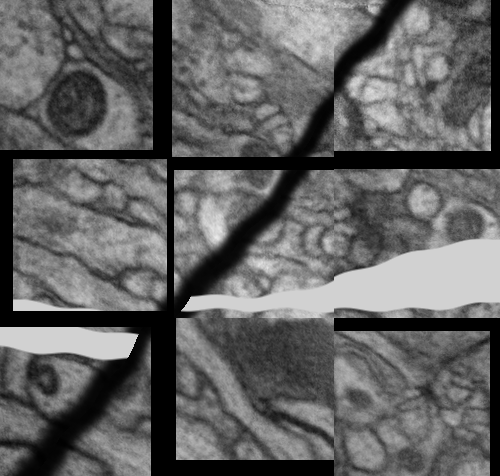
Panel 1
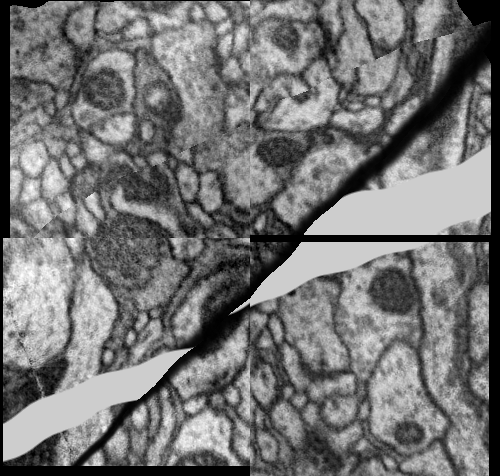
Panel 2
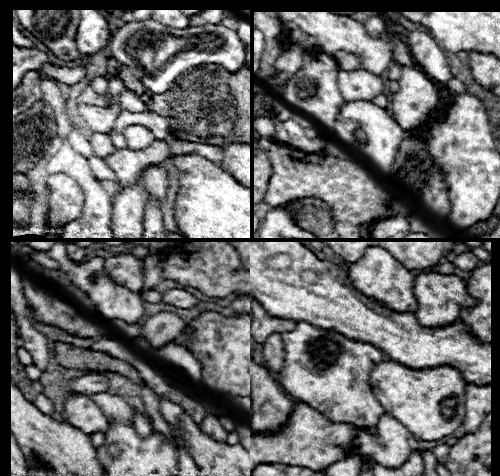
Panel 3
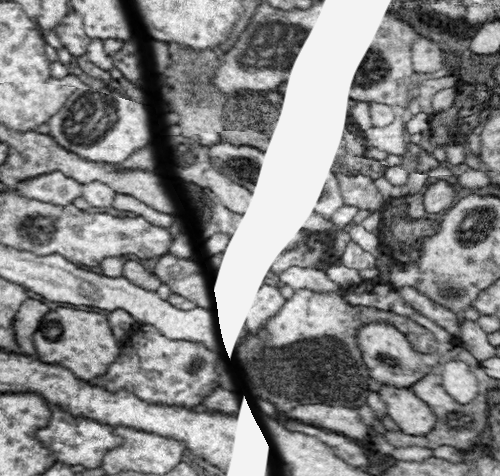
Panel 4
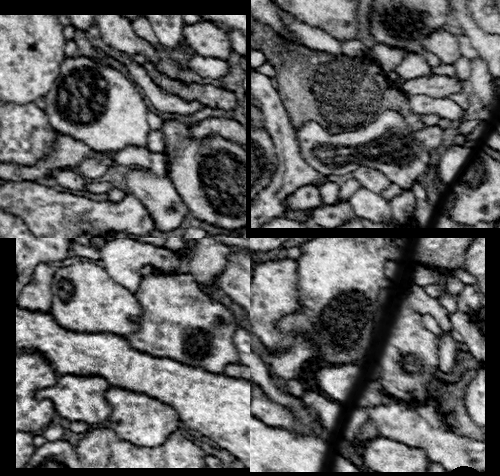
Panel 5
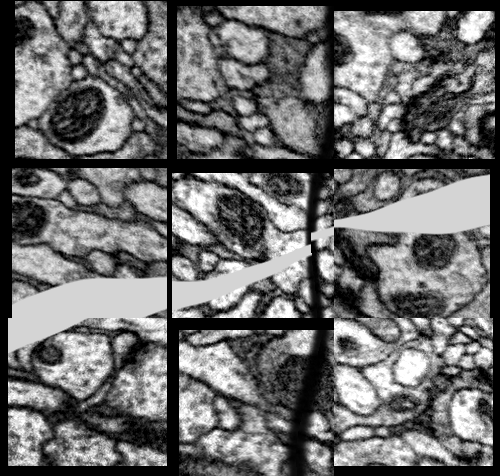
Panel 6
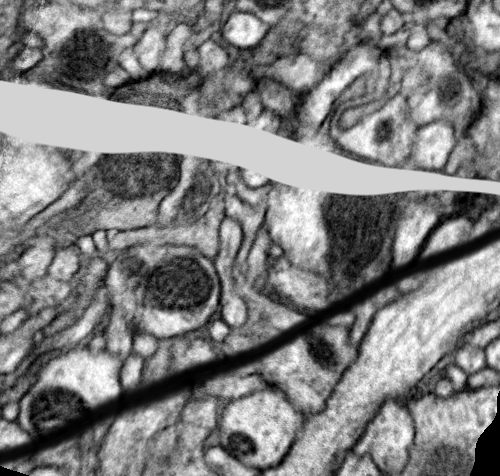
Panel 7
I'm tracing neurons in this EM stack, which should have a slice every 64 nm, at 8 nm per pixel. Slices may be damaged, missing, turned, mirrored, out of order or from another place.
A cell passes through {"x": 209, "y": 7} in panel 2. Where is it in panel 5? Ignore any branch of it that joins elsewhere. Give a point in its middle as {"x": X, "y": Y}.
{"x": 469, "y": 301}

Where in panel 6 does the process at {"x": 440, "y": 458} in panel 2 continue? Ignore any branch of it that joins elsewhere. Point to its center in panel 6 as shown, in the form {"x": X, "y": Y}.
{"x": 19, "y": 293}

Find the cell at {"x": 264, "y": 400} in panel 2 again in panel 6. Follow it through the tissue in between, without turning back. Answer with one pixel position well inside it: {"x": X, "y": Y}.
{"x": 28, "y": 220}

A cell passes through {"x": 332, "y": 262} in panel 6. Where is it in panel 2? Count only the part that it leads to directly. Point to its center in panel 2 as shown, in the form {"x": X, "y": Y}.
{"x": 211, "y": 196}

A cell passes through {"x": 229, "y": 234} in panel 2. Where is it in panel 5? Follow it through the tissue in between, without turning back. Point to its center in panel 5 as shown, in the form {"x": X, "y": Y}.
{"x": 309, "y": 198}

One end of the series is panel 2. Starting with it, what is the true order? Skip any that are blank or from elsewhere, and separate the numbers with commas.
2, 3, 5, 7, 1, 4, 6

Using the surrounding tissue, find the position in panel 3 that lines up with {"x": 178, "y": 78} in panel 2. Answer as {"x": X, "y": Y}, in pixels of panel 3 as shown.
{"x": 310, "y": 188}

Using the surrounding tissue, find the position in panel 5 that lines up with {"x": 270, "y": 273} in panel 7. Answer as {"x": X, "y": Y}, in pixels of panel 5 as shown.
{"x": 266, "y": 253}

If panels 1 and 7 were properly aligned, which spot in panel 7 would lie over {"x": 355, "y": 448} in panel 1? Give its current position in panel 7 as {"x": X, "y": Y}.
{"x": 427, "y": 157}

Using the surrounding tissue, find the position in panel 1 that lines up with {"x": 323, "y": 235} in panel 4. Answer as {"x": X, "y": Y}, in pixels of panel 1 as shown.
{"x": 292, "y": 220}

